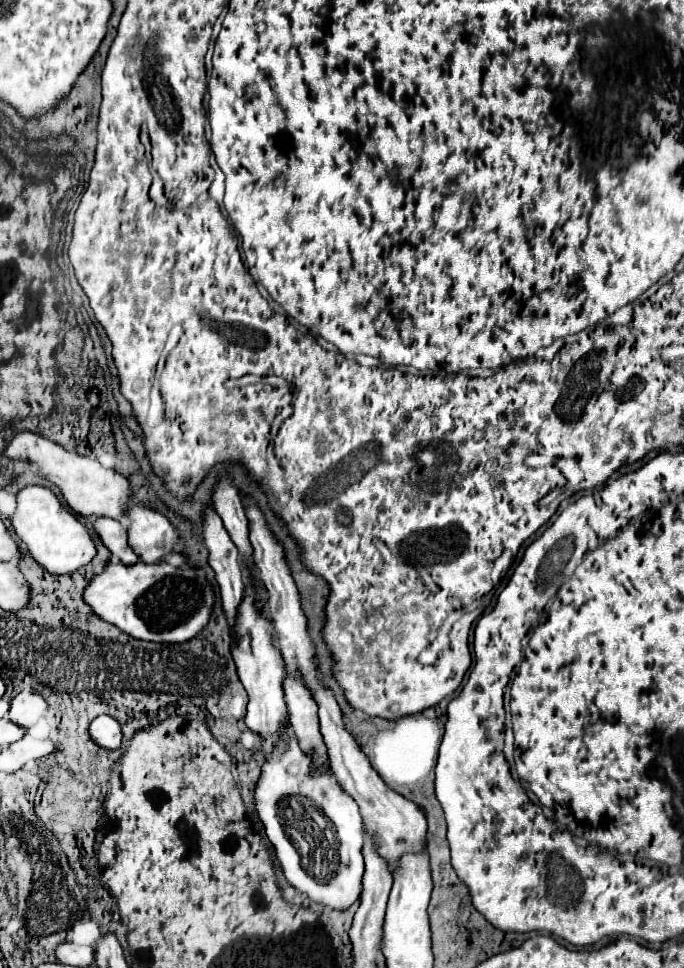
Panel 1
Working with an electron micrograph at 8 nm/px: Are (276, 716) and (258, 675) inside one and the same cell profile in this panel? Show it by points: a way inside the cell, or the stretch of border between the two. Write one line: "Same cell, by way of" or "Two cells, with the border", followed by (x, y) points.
Same cell, by way of (270, 696)

